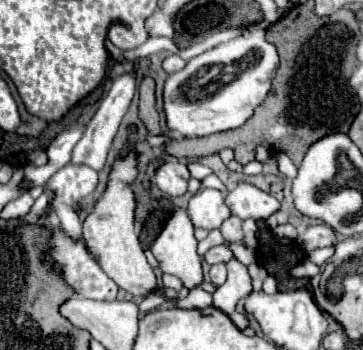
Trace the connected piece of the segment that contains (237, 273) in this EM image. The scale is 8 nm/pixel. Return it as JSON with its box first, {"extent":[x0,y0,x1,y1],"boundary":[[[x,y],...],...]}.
{"extent":[214,259,252,315],"boundary":[[[230,259],[226,263],[228,267],[228,279],[224,285],[220,285],[214,293],[214,307],[230,315],[238,303],[238,299],[248,297],[252,293],[252,277],[238,259]]]}

